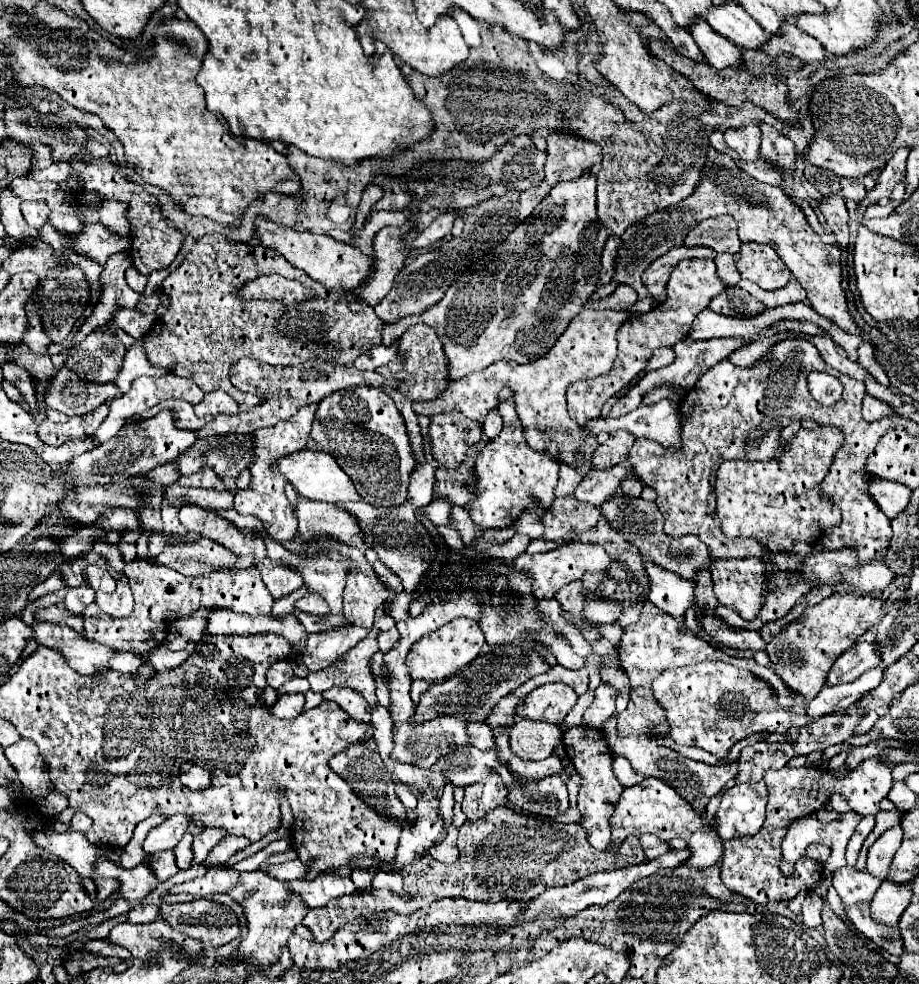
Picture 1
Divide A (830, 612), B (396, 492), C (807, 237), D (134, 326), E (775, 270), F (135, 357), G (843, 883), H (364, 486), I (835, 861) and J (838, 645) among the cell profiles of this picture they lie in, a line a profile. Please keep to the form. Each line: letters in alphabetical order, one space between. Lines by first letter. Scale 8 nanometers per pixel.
A J
B H
C
D
E
F
G
I

